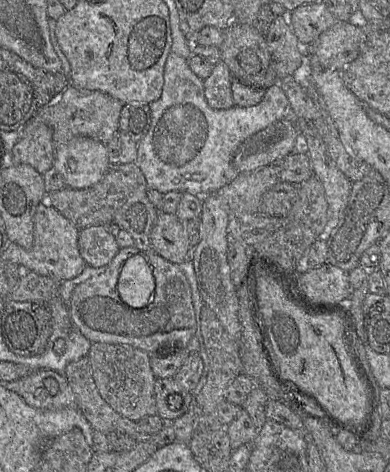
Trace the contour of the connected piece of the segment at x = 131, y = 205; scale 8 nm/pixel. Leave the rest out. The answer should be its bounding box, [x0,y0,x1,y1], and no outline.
[46,164,158,251]

